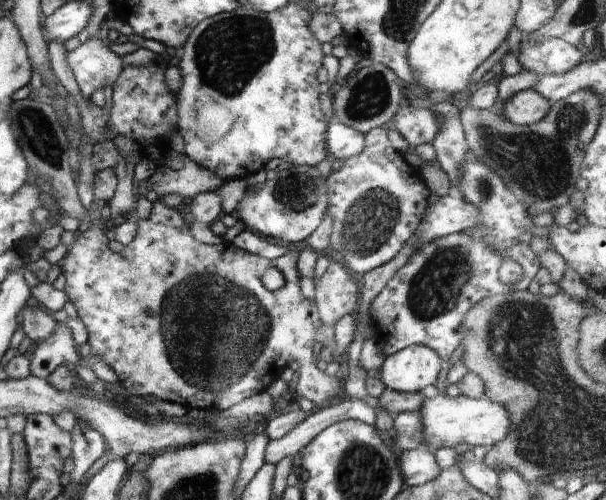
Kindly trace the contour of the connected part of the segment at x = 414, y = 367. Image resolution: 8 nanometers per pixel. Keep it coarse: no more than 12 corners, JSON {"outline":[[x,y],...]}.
{"outline":[[428,346],[387,355],[386,388],[430,392],[442,368]]}

